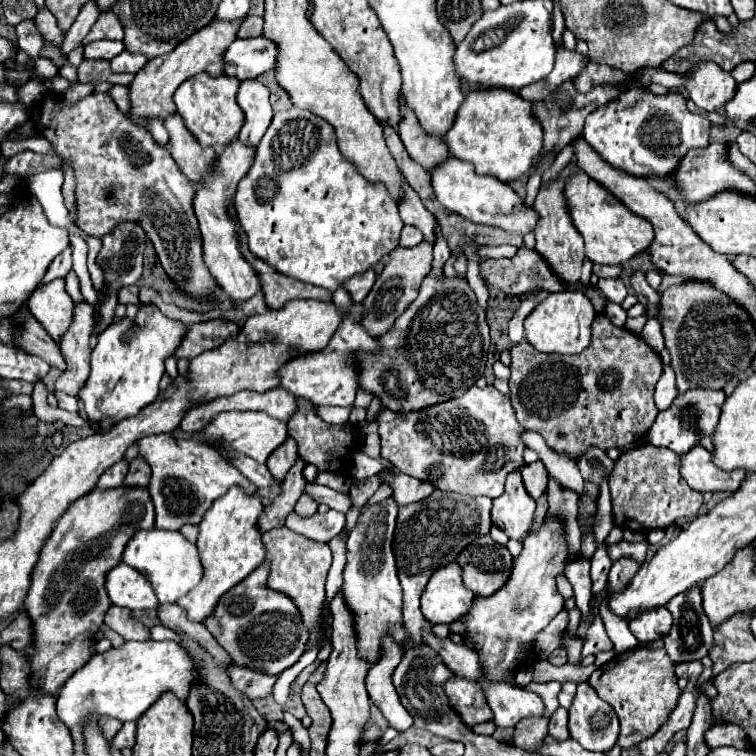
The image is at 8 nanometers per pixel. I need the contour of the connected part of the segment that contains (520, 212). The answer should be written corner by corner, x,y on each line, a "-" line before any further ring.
448,156
448,160
440,162
428,174
432,178
434,194
444,208
458,212
460,216
464,216
476,224
496,226
496,228
502,228
510,234
522,234
524,236
524,234
536,230
538,212
534,208
528,208
508,184
500,184
500,180
496,180
494,176
476,174
472,164
462,162
454,156

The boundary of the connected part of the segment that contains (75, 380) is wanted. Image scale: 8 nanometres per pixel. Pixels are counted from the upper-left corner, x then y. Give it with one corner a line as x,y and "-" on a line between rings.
78,304
74,310
74,322
62,336
60,348
68,364
66,372
56,380
55,389
80,398
90,372
90,336
94,328
94,310
90,304

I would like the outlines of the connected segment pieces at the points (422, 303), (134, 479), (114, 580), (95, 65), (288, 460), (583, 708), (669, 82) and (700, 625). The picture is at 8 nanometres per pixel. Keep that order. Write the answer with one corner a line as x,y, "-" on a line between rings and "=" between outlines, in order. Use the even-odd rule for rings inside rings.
436,224
436,240
434,240
434,264
432,272
424,278
420,294
416,300
396,318
392,328
380,336
382,350
378,354
360,356
360,386
364,390
374,392
382,406
392,412
414,412
428,408
432,404
440,404
444,400
452,400
462,396
476,380
484,374
490,334
486,324
486,312
478,306
476,296
464,278
446,278
440,270
444,262
450,258
450,248
=
136,456
130,462
130,470
126,474
124,484
128,484
128,486
148,486
148,482
150,482
150,466
142,456
=
124,562
114,566
106,574
106,592
114,606
130,610
148,610
158,606
158,598
150,582
=
84,60
78,66
78,80
80,82
90,82
90,84
98,84
98,82
110,82
110,84
130,84
130,80
134,78
134,74
116,74
112,72
110,64
104,60
=
288,438
280,448
276,448
276,452
270,454
270,458
266,460
266,466
272,472
272,476
276,476
276,480
282,482
286,472
292,468
292,464
296,464
296,460
298,460
296,442
=
588,682
578,684
576,698
570,706
570,736
578,740
586,750
608,752
618,740
618,716
610,704
606,704
=
700,62
696,68
688,72
688,76
676,76
672,72
662,72
660,68
646,68
638,76
640,84
662,84
668,88
686,86
690,100
708,112
722,112
726,100
732,98
732,92
736,92
736,82
730,76
730,72
720,70
712,62
=
700,584
692,586
690,590
676,594
668,606
670,614
674,616
674,624
670,634
664,638
664,648
668,652
668,656
672,658
672,662
690,662
690,660
702,660
704,656
708,656
708,648
712,644
712,632
714,628
710,626
710,620
702,608
702,588

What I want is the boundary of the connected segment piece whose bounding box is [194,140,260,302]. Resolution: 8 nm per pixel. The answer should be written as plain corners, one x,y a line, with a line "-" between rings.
232,140
222,150
222,154
218,154
212,176
208,176
204,182
198,184
196,198
194,198
194,210
196,210
198,222
200,222
200,232
204,238
204,262
208,266
208,270
212,272
212,276
216,278
216,282
220,284
220,288
234,302
246,302
260,290
260,278
254,272
254,268
250,266
250,262
240,254
238,234
236,234
236,228
232,226
232,220
226,210
226,206
232,204
238,182
250,170
252,158
254,158
254,150
250,146
242,144
240,140

